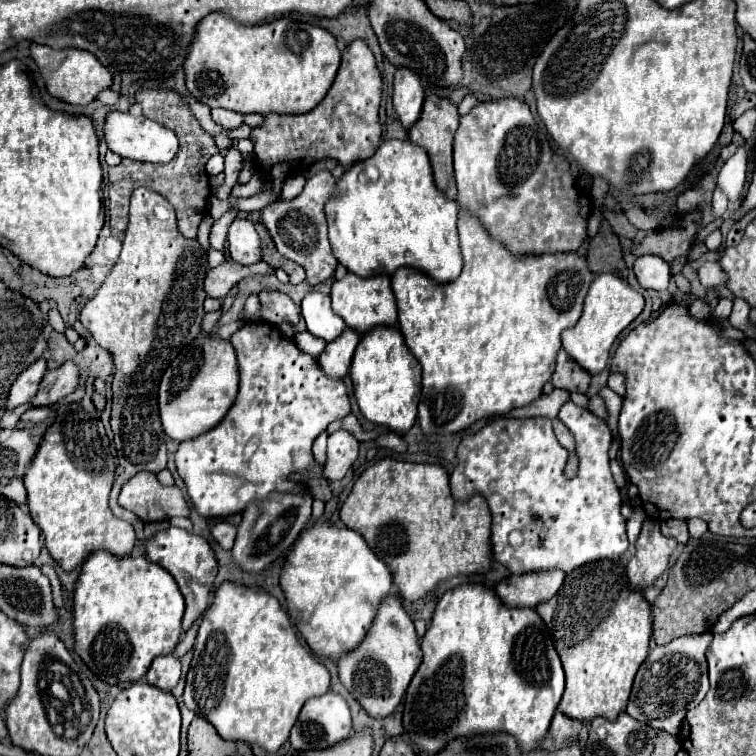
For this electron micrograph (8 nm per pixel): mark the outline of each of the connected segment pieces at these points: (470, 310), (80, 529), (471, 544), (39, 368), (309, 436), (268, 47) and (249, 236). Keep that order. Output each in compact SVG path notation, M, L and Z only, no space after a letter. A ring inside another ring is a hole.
M460 211L458 215L458 233L460 233L460 245L462 245L462 255L464 255L464 267L458 279L450 281L450 283L436 283L434 279L426 277L426 273L420 273L418 269L412 267L400 267L394 275L392 275L392 289L396 295L396 303L398 303L398 327L402 331L402 337L408 345L408 349L414 353L414 357L420 361L422 365L422 399L418 405L418 421L420 427L426 435L454 435L464 431L466 427L470 427L474 421L480 421L484 417L490 417L494 413L508 413L512 407L522 407L528 405L530 401L538 399L542 395L542 387L546 381L550 381L554 367L556 367L556 353L562 347L560 343L560 333L566 327L576 325L576 321L582 315L582 303L584 297L588 293L588 287L594 279L594 273L588 269L588 261L586 257L578 255L576 251L564 251L564 253L544 253L544 255L520 255L516 257L514 253L510 253L498 239L490 237L486 227L480 223L478 217L474 217L468 211Z
M86 391L86 395L80 401L62 405L58 409L54 425L44 433L40 447L36 449L30 465L26 467L26 489L28 489L28 507L34 523L40 525L44 533L44 545L52 559L64 569L72 571L76 565L80 565L88 553L106 549L112 555L130 555L136 535L130 523L124 523L122 519L116 519L108 507L110 489L114 483L114 461L108 453L108 437L104 431L104 425L100 421L100 413L92 405L92 393Z
M380 459L356 479L350 495L342 503L342 523L366 539L368 547L388 565L400 597L408 601L428 595L448 577L484 573L490 567L490 509L486 499L474 493L468 501L460 503L452 497L448 481L450 477L440 465Z
M38 359L36 365L30 365L26 371L22 371L10 389L6 409L14 409L22 403L28 403L34 397L34 393L38 391L38 385L40 385L44 373L46 373L46 361L44 359Z
M248 321L234 335L232 345L238 355L240 389L228 415L204 435L182 441L176 451L176 469L188 487L188 495L204 517L228 517L244 511L250 501L262 501L272 491L292 491L294 485L286 479L292 473L304 471L314 461L312 443L318 433L350 413L350 399L342 379L328 377L318 361L308 353L302 353L292 339L288 339L278 327L264 321ZM252 437L258 437L256 451L246 451Z
M212 13L196 25L190 51L184 59L186 89L190 95L208 107L226 107L238 113L308 113L328 93L340 65L340 51L330 31L310 25L292 23L290 17L280 17L270 23L242 25L228 15Z
M234 219L228 227L228 251L230 257L242 265L252 265L262 259L260 237L254 223L248 219Z

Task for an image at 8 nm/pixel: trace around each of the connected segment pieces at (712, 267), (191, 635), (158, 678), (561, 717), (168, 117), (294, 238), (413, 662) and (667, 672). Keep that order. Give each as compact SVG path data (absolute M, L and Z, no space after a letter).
M704 263L698 267L696 273L698 273L698 279L704 287L716 287L716 285L724 285L728 281L720 263Z
M199 621L194 623L194 625L184 634L184 637L176 646L175 650L173 651L173 654L175 654L178 658L181 658L193 648L198 632L198 627Z
M160 655L152 661L146 679L164 691L170 691L180 679L180 661L174 655Z
M554 713L550 729L548 729L548 737L540 741L540 747L544 747L544 749L558 749L562 745L568 745L572 739L578 737L580 729L582 729L580 721L570 719L564 713Z
M140 89L136 93L136 103L142 107L144 117L166 125L168 129L172 129L180 141L180 149L176 153L176 157L166 163L142 163L142 161L132 161L132 159L122 159L120 165L116 167L108 167L108 177L110 177L110 227L114 231L124 233L126 225L124 219L128 217L128 203L130 203L130 195L134 189L138 187L146 187L146 189L154 189L158 191L162 197L166 197L174 209L176 209L176 217L178 217L178 231L188 237L194 239L198 225L202 221L202 217L208 213L208 199L210 199L210 177L206 173L206 163L212 155L220 153L220 149L214 143L214 137L208 135L202 125L198 123L198 119L192 115L186 99L176 93L174 89Z
M318 171L314 177L306 181L304 191L298 197L290 201L278 199L260 211L260 221L266 225L278 253L304 267L306 281L310 285L318 285L324 279L332 277L338 265L328 243L326 217L324 217L324 203L332 195L334 187L336 187L336 179L330 175L330 171Z
M392 593L380 603L378 615L374 617L364 641L350 653L342 655L336 665L342 685L372 717L380 719L390 715L402 701L406 687L410 685L410 679L420 663L422 651L414 631L414 623L404 611L400 597Z
M706 631L700 635L682 635L668 645L654 647L636 673L626 713L654 729L664 729L670 735L678 735L686 711L696 707L708 693L706 649L710 641L712 633Z

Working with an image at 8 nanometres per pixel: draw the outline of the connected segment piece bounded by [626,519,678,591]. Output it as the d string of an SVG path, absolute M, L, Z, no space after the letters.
M646 519L636 541L636 555L626 567L630 587L644 591L652 585L668 569L668 559L676 545L678 543L672 537L664 537L660 533L658 521Z

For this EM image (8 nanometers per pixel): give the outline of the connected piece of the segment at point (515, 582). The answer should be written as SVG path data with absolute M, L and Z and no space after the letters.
M562 569L548 571L532 571L522 575L510 575L496 585L496 593L508 605L534 607L540 601L552 599L564 581Z

